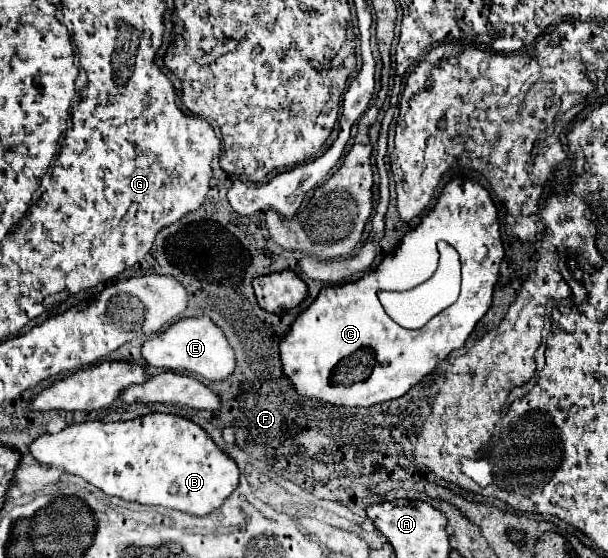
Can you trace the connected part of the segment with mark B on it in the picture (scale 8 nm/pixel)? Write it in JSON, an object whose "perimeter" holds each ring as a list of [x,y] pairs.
{"perimeter":[[[148,413],[132,421],[122,423],[74,423],[56,435],[42,435],[30,445],[30,453],[36,461],[48,467],[62,467],[72,475],[86,479],[88,483],[100,487],[104,493],[120,497],[124,501],[160,505],[168,509],[178,509],[196,517],[210,515],[216,511],[238,487],[238,467],[232,457],[228,457],[212,437],[194,421],[178,415]]]}

